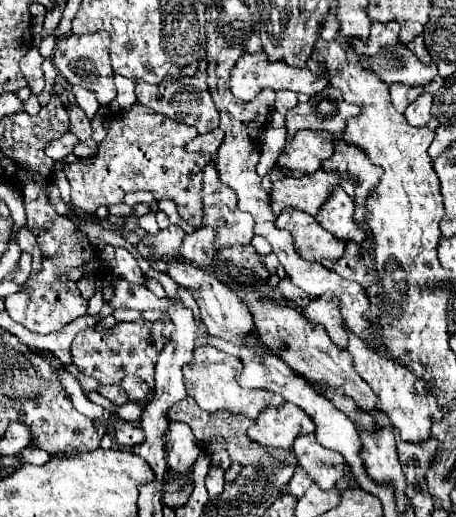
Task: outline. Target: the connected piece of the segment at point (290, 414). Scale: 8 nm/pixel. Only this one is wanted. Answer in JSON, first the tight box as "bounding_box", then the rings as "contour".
{"bounding_box":[248,402,316,448],"contour":[[[284,402],[282,408],[266,408],[256,418],[256,424],[248,428],[248,436],[272,448],[292,448],[292,442],[298,434],[314,432],[316,424],[302,408],[292,408],[292,404]]]}

